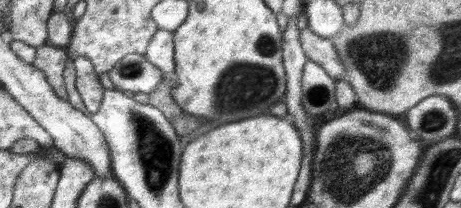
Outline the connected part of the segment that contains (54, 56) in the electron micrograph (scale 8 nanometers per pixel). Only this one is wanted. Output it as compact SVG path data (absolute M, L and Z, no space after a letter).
M45 44L37 48L37 55L31 63L35 68L45 72L47 82L51 84L57 96L63 98L64 101L68 99L67 89L63 81L63 71L67 59L66 49Z

